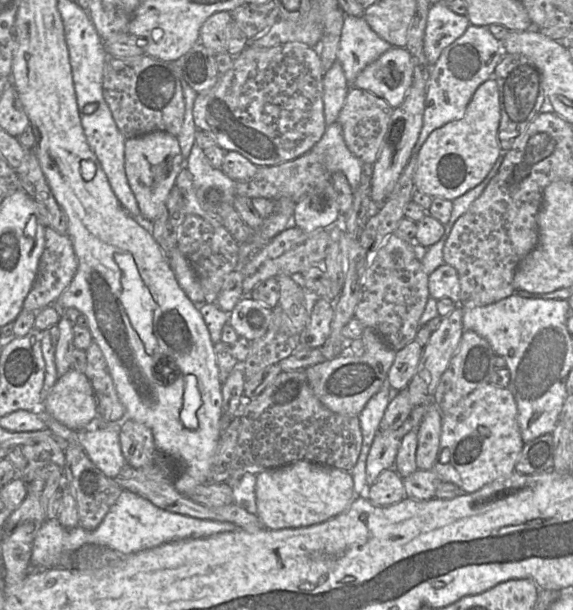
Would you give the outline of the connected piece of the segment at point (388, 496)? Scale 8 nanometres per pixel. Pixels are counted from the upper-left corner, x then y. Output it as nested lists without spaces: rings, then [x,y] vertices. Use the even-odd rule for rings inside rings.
[[[386,469],[369,485],[368,499],[377,506],[389,506],[405,499],[403,479],[395,469]]]

